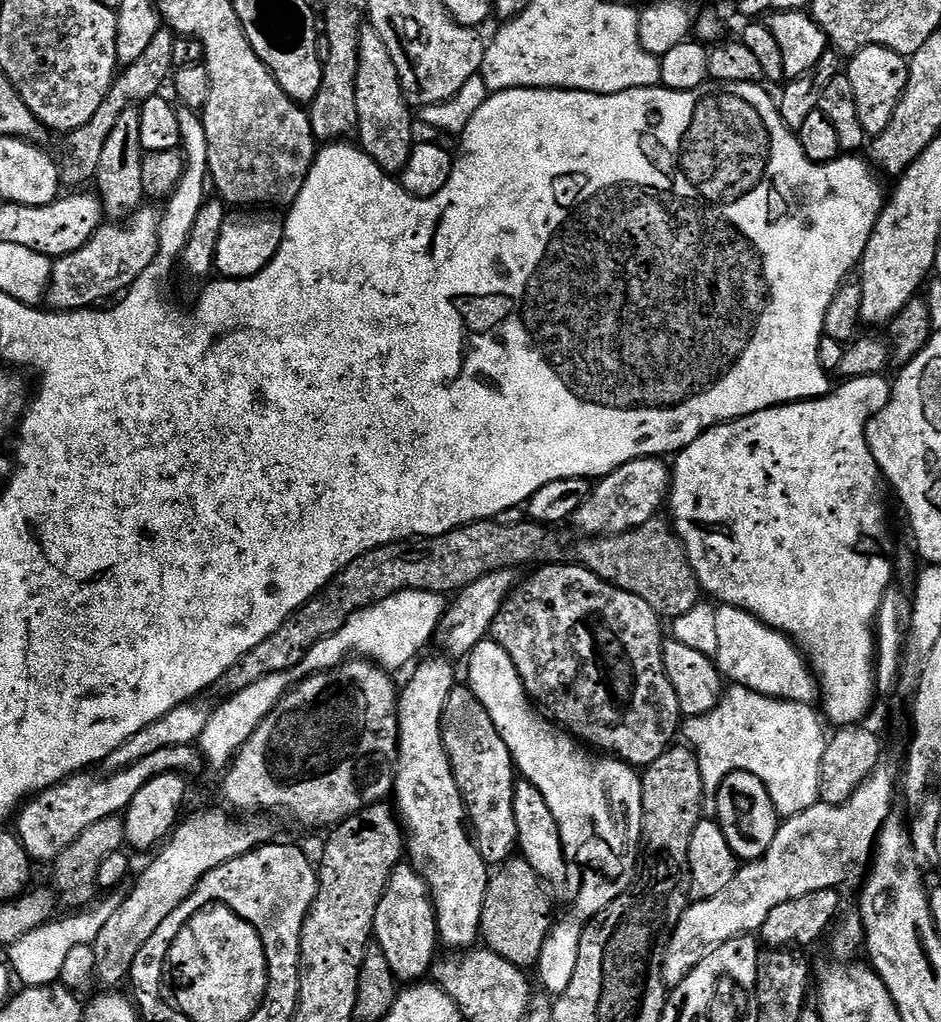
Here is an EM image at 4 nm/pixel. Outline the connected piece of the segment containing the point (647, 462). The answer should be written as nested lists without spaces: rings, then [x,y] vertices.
[[[643,456],[618,466],[608,476],[595,481],[592,493],[582,502],[574,517],[574,525],[588,538],[617,536],[657,519],[660,507],[665,507],[672,487],[671,467],[659,456]]]

